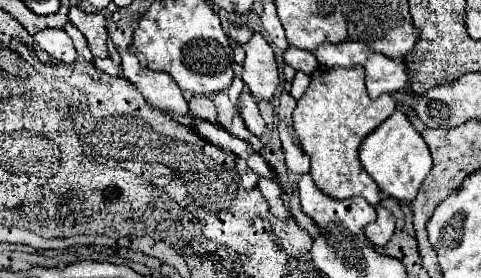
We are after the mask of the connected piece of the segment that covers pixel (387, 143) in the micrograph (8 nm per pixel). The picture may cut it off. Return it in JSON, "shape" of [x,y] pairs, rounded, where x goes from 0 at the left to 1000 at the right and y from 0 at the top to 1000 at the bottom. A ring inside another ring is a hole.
{"shape":[[[823,399],[815,406],[778,478],[769,478],[748,522],[748,579],[765,629],[786,658],[786,673],[840,730],[857,730],[865,716],[873,658],[898,608],[898,565],[890,522],[881,514],[877,486],[861,464],[844,406]]]}

